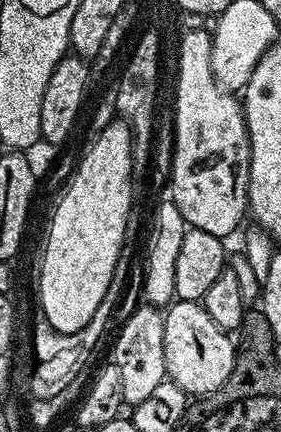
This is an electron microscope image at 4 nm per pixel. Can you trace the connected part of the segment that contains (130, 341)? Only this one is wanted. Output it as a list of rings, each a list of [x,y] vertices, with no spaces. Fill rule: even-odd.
[[[140,304],[129,316],[112,346],[114,364],[122,372],[122,396],[129,407],[136,407],[151,396],[158,384],[166,381],[166,328],[163,313],[157,307]]]

